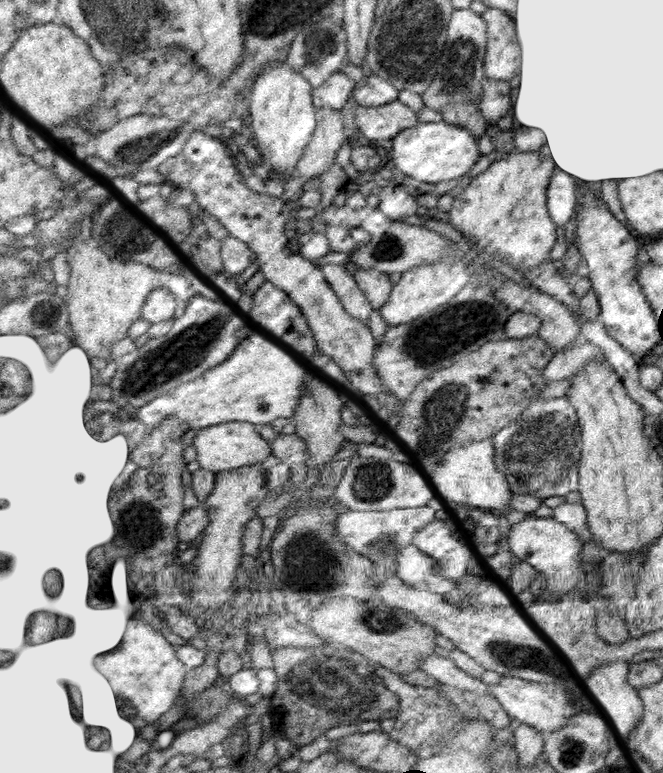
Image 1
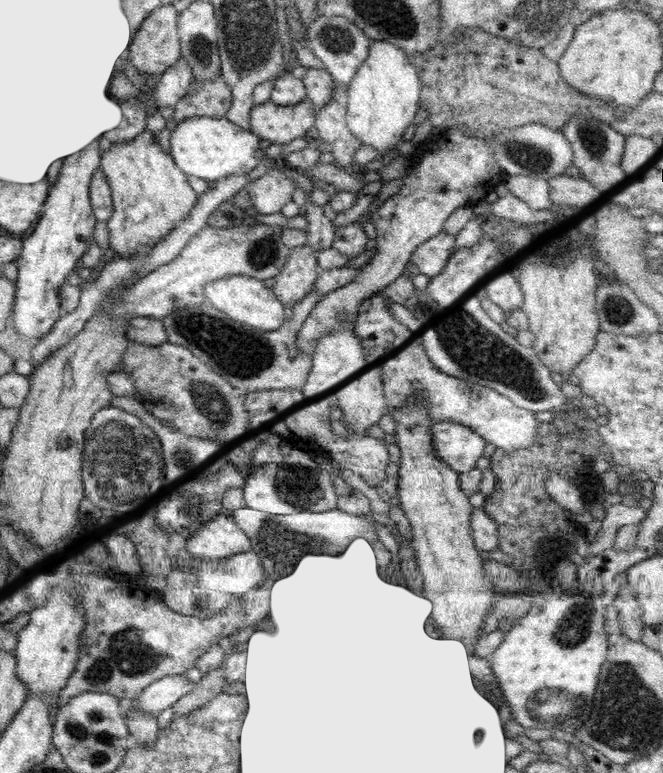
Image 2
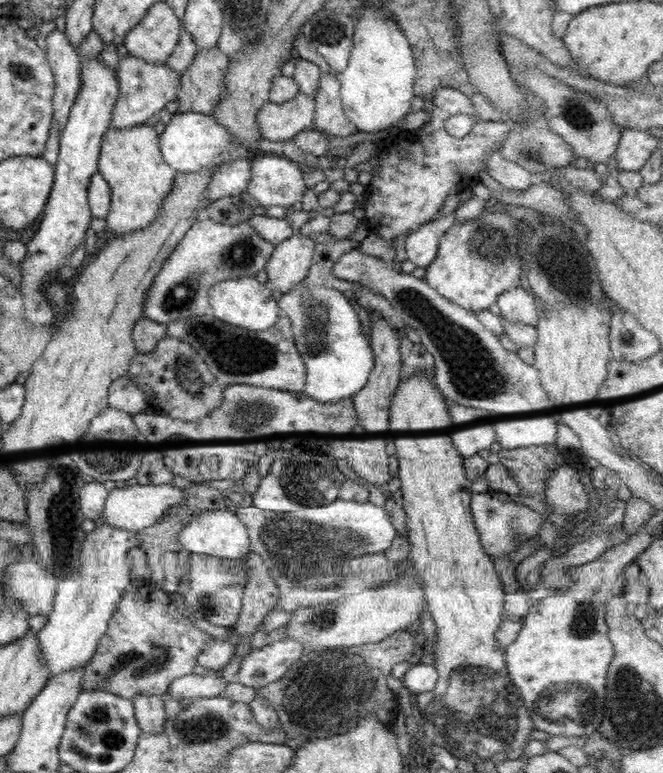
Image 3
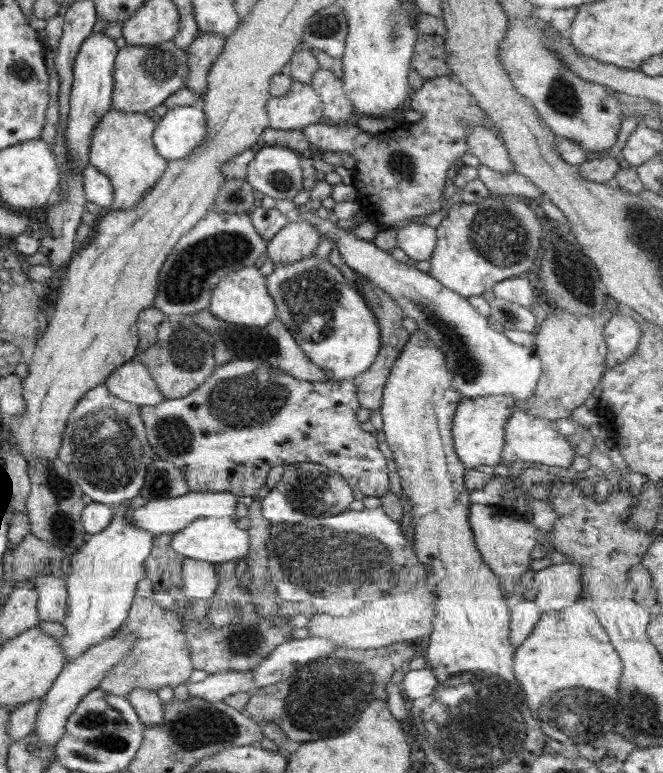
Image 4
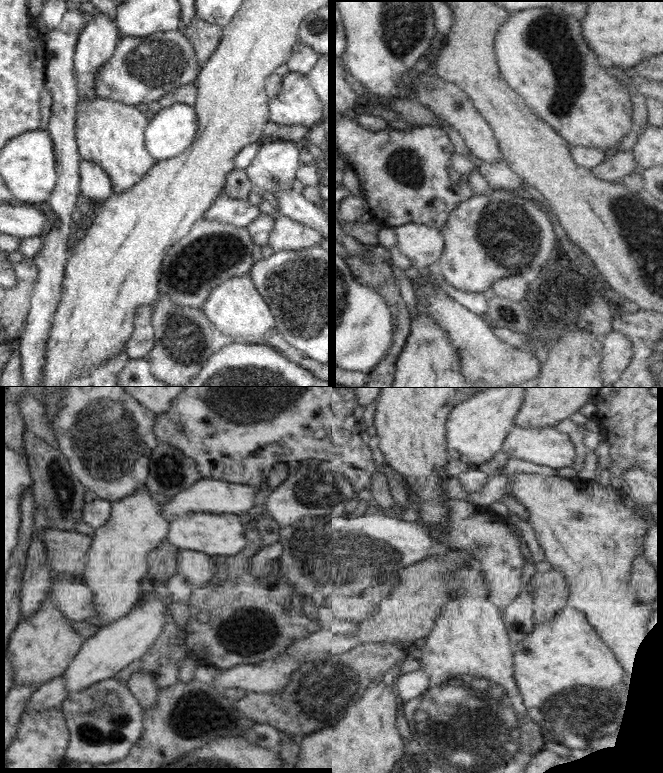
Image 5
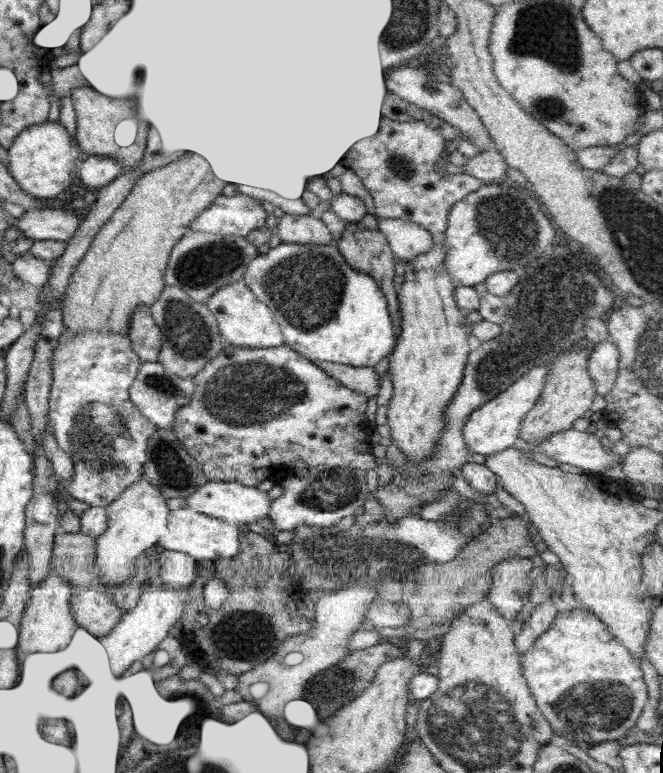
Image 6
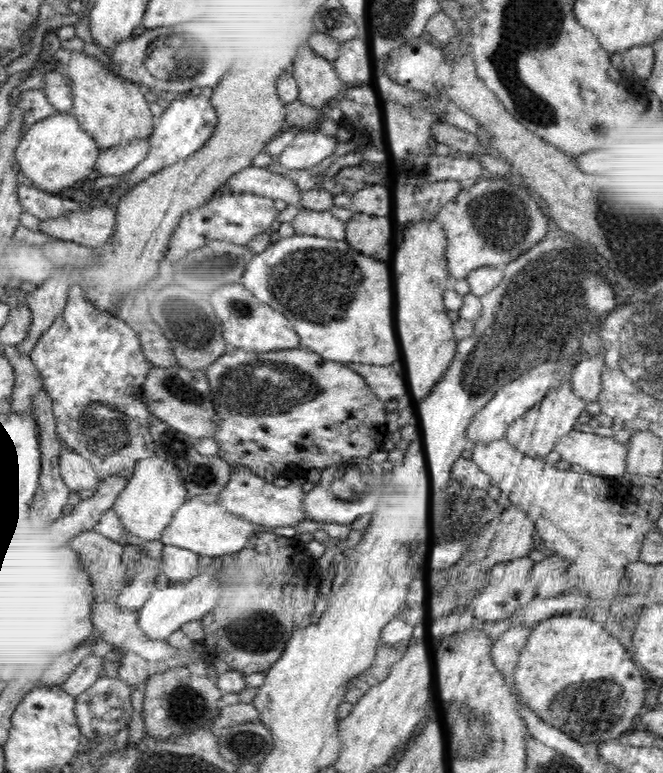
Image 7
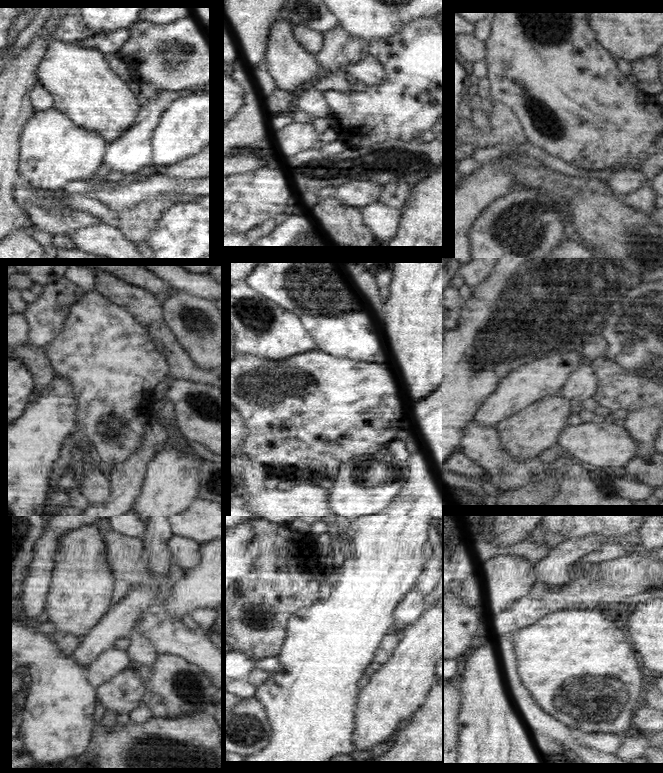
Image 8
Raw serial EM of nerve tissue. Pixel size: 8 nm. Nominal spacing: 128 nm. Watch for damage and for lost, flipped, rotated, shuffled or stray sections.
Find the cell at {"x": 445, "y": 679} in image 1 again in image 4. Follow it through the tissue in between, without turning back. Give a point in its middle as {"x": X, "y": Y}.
{"x": 282, "y": 664}

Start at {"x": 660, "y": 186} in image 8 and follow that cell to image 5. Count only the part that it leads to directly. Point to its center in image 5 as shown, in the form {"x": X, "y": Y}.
{"x": 656, "y": 147}

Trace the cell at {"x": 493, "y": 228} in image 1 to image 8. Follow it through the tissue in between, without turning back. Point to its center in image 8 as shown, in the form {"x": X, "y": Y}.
{"x": 83, "y": 89}

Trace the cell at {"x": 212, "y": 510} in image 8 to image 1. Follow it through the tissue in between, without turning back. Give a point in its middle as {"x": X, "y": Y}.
{"x": 435, "y": 540}

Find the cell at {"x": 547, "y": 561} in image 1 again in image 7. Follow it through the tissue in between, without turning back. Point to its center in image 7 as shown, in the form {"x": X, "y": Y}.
{"x": 248, "y": 497}

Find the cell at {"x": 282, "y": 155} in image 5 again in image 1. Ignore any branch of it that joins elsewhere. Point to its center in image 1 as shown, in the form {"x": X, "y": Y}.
{"x": 396, "y": 204}

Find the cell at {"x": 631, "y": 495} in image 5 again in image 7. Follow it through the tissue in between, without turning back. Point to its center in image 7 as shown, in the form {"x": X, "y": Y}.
{"x": 645, "y": 458}

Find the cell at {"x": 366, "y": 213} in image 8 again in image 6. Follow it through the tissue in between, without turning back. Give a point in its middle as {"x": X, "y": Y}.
{"x": 406, "y": 240}

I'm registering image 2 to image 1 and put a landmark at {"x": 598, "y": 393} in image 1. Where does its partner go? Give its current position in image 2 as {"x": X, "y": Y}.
{"x": 65, "y": 397}

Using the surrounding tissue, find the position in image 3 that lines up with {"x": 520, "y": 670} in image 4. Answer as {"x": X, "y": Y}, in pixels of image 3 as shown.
{"x": 519, "y": 663}

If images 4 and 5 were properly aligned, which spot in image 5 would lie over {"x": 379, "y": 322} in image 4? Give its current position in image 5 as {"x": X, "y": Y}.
{"x": 383, "y": 324}

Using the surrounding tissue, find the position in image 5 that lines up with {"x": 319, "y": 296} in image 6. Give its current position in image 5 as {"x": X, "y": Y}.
{"x": 315, "y": 295}

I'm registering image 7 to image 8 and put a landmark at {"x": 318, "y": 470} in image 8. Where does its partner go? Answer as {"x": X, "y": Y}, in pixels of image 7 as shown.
{"x": 311, "y": 469}

